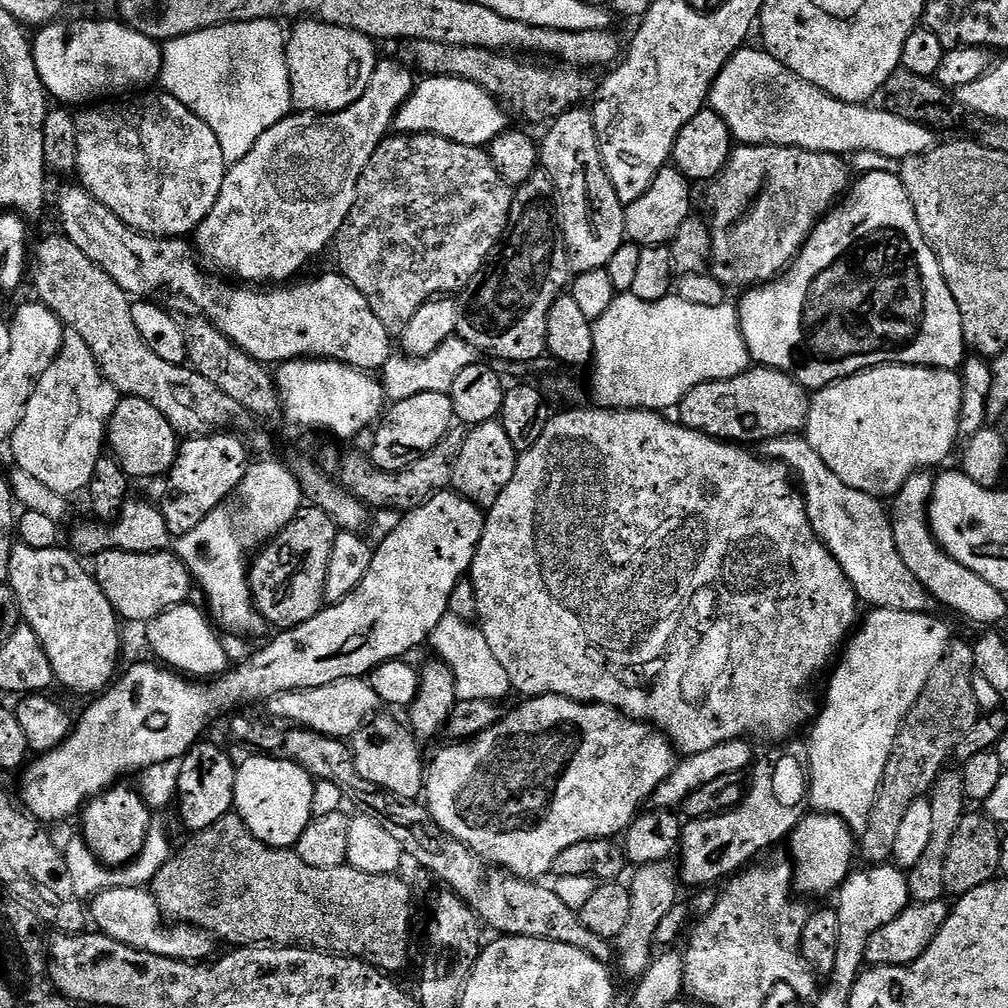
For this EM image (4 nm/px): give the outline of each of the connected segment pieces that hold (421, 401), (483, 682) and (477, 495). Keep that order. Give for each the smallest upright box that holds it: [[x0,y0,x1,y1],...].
[[370,393,453,472],[430,615,514,702],[451,419,518,510]]

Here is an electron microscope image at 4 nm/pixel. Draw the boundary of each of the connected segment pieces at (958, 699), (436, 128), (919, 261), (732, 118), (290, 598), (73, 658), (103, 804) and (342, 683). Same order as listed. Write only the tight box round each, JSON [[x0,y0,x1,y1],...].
[[858,639,982,865],[394,76,509,148],[738,172,966,390],[711,46,938,162],[248,507,337,629],[8,542,122,694],[82,786,152,866],[266,676,382,738]]

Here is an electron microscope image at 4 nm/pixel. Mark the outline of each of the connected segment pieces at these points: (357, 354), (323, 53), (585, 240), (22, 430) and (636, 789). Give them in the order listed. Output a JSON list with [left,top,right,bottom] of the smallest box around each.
[[56,186,393,374],[286,18,378,114],[539,107,626,273],[10,331,121,498],[423,696,678,881]]

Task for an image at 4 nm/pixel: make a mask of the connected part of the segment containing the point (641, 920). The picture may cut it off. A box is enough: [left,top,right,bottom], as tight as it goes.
[614,859,682,982]

